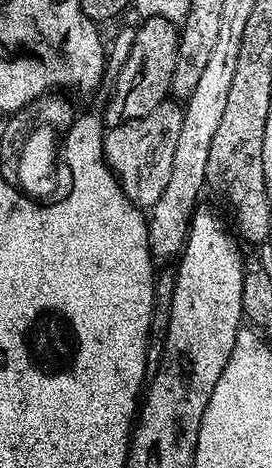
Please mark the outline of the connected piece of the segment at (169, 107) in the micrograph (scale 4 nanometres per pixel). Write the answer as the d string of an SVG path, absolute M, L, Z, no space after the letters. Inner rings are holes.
M167 100L160 103L156 108L152 108L152 112L148 112L148 116L144 116L140 120L128 120L124 124L119 126L109 127L105 131L102 140L102 155L106 157L106 162L109 164L110 169L114 171L116 177L118 177L118 183L121 184L123 192L129 196L130 201L139 208L149 208L156 204L156 200L160 200L160 196L164 196L164 188L168 184L168 175L172 172L172 159L176 152L176 143L178 143L180 137L180 124L182 123L182 106L177 101Z

